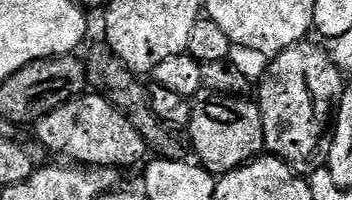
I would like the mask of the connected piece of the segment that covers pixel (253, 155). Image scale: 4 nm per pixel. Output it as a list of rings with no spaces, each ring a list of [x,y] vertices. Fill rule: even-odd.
[[[212,93],[198,98],[193,103],[193,119],[189,122],[187,134],[191,144],[192,154],[199,160],[200,166],[210,171],[215,177],[227,174],[229,171],[239,169],[244,163],[258,158],[265,151],[265,134],[263,133],[263,121],[261,109],[252,98],[238,97],[235,95],[214,95]]]

